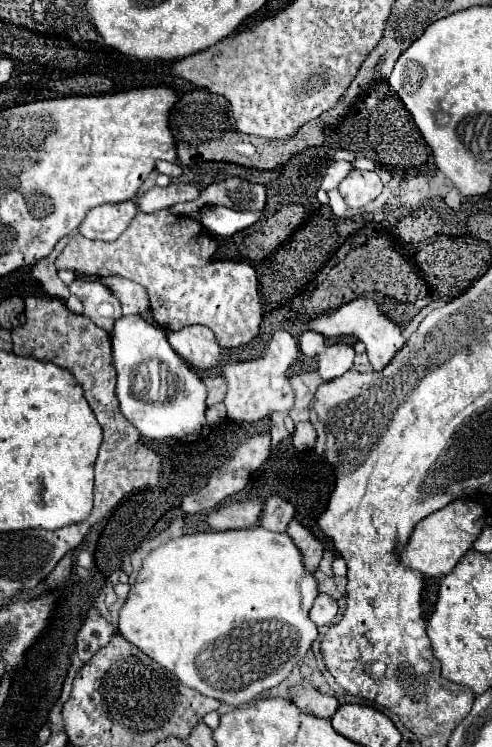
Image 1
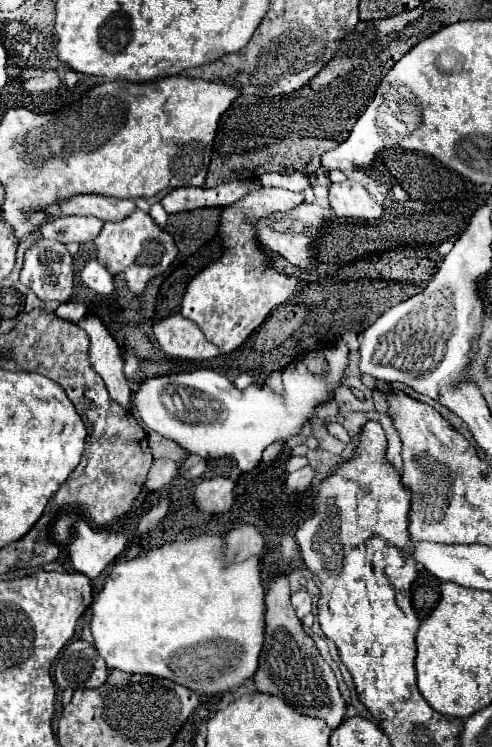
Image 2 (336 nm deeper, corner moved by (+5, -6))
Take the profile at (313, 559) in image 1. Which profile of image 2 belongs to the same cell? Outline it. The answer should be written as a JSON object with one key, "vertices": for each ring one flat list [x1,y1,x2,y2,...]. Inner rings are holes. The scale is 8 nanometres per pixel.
{"vertices":[[286,575,270,579,266,593,266,641,260,653,260,667,254,675,254,685,260,693,276,695,298,713,324,719,336,729,346,713,346,703,338,691,336,677,330,665,320,657,314,641,304,633,300,619,290,605,290,581]]}

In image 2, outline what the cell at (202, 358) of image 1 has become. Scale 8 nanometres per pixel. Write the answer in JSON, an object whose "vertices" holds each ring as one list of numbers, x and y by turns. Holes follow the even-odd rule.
{"vertices":[[180,313,154,321,152,331,156,335,156,341,160,343,160,349,168,357,202,361,218,355,216,345,212,345,204,337,204,333,192,321,184,319]]}

